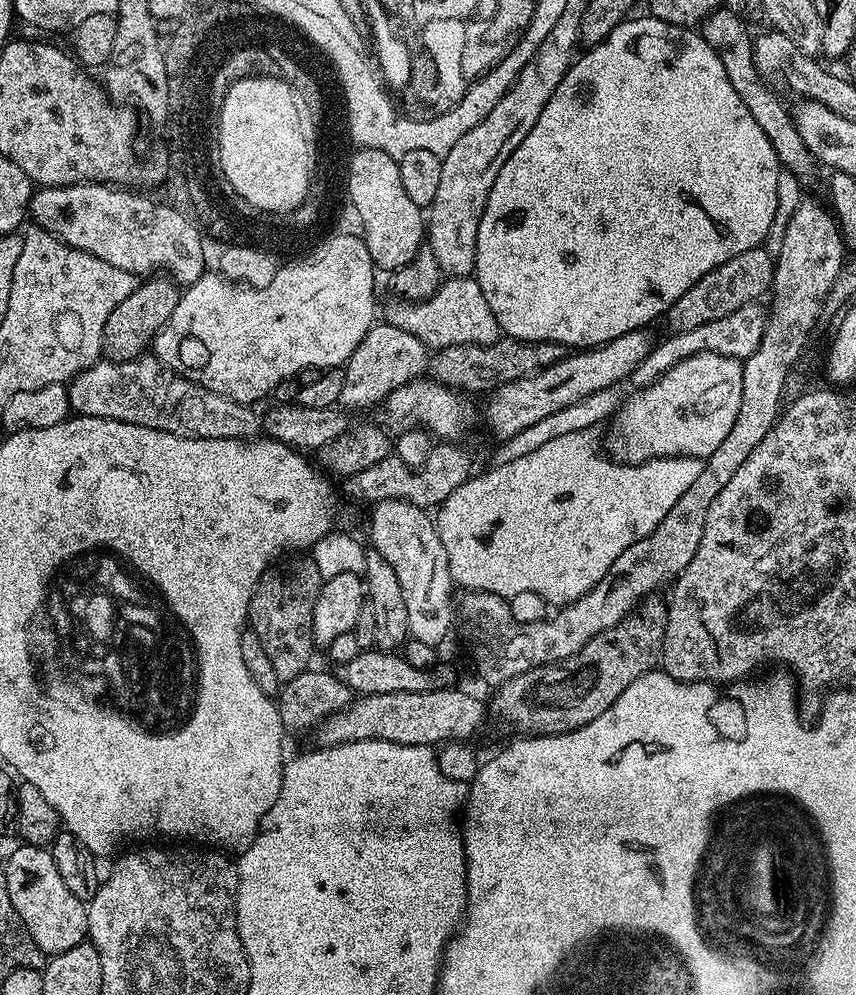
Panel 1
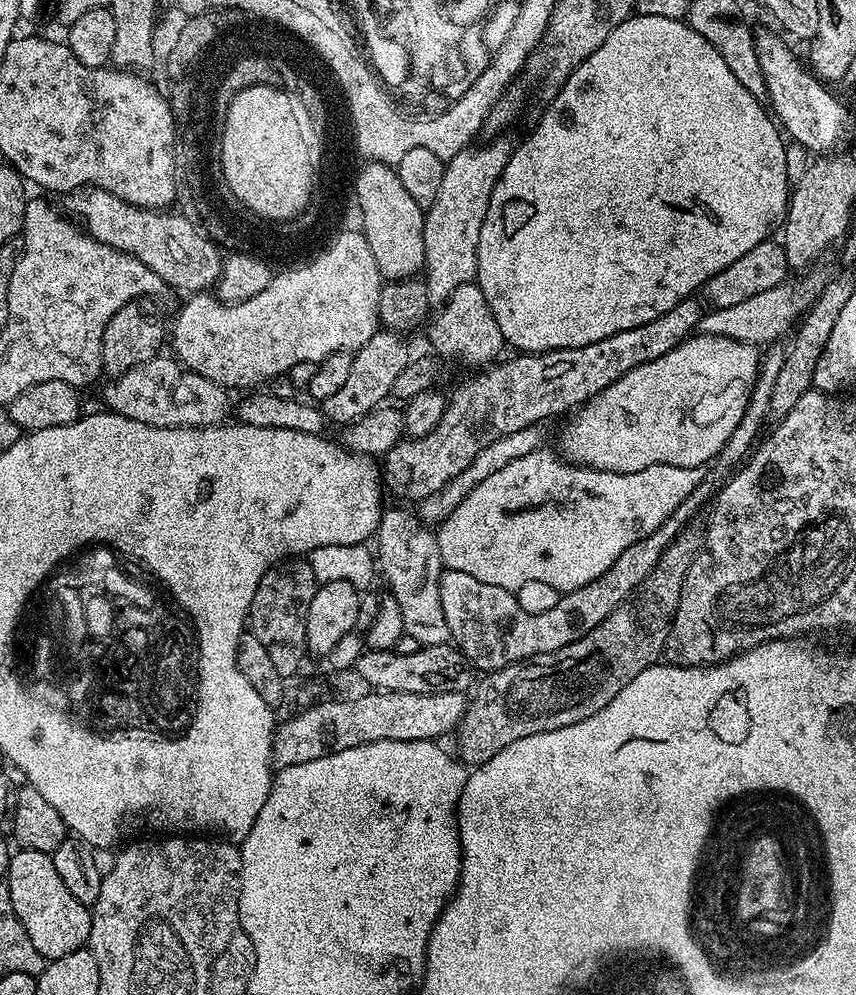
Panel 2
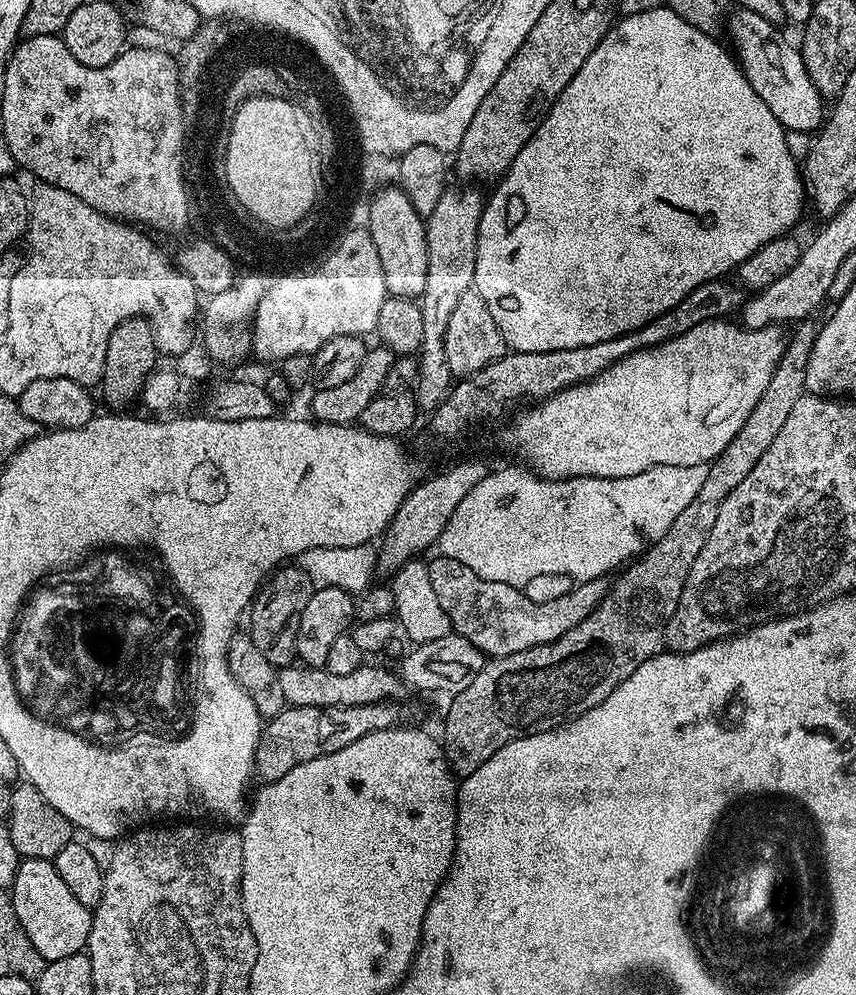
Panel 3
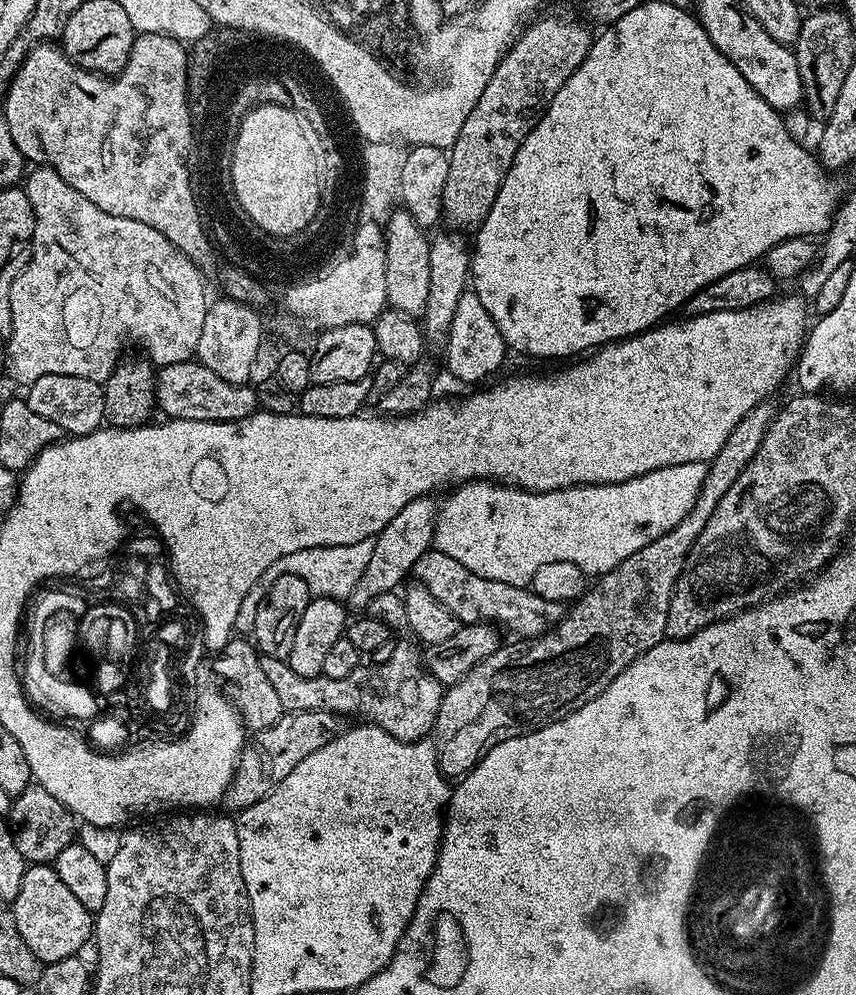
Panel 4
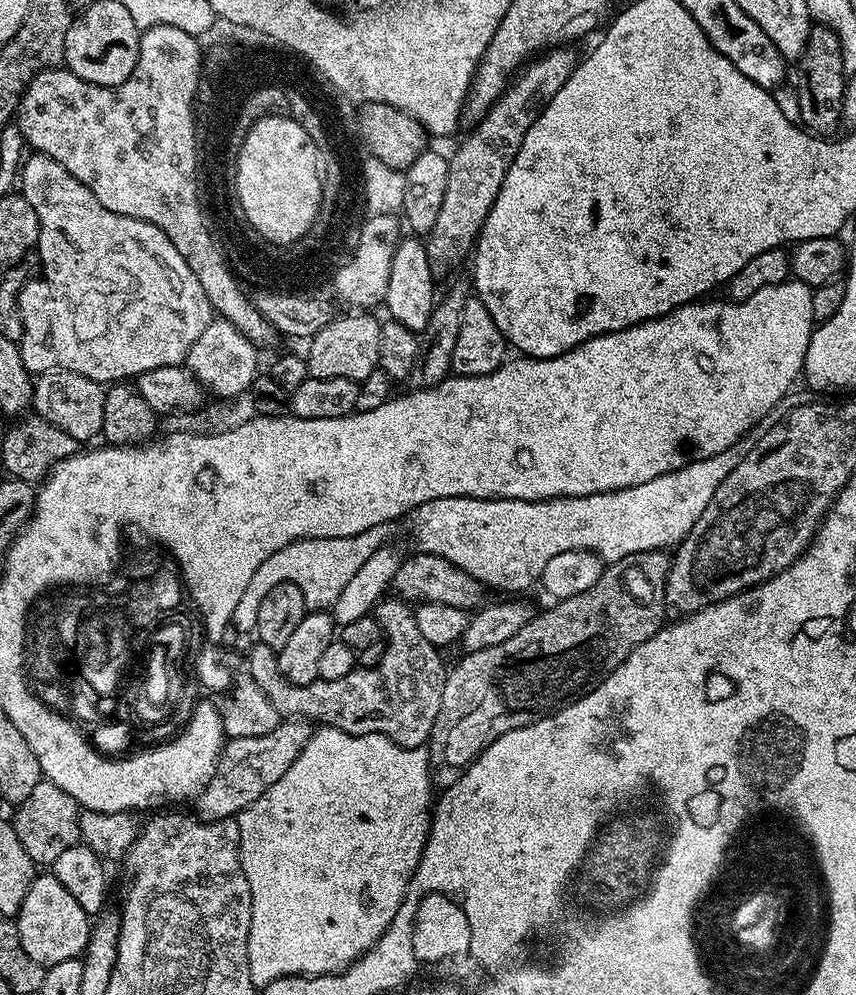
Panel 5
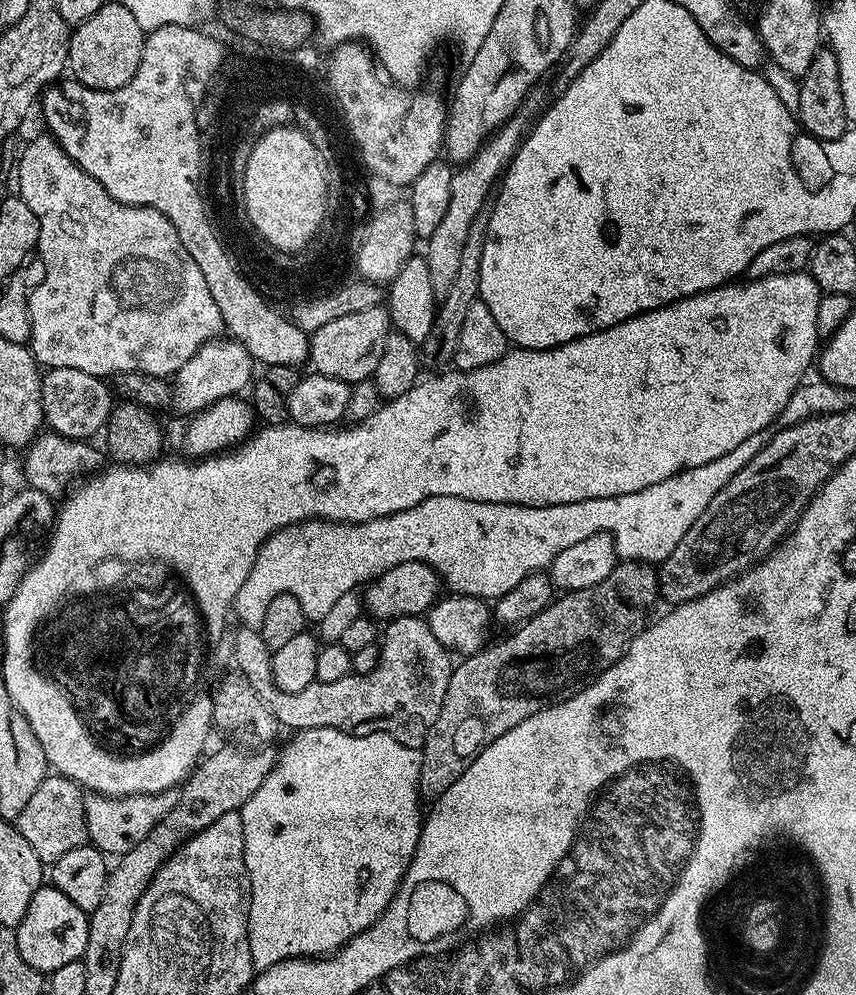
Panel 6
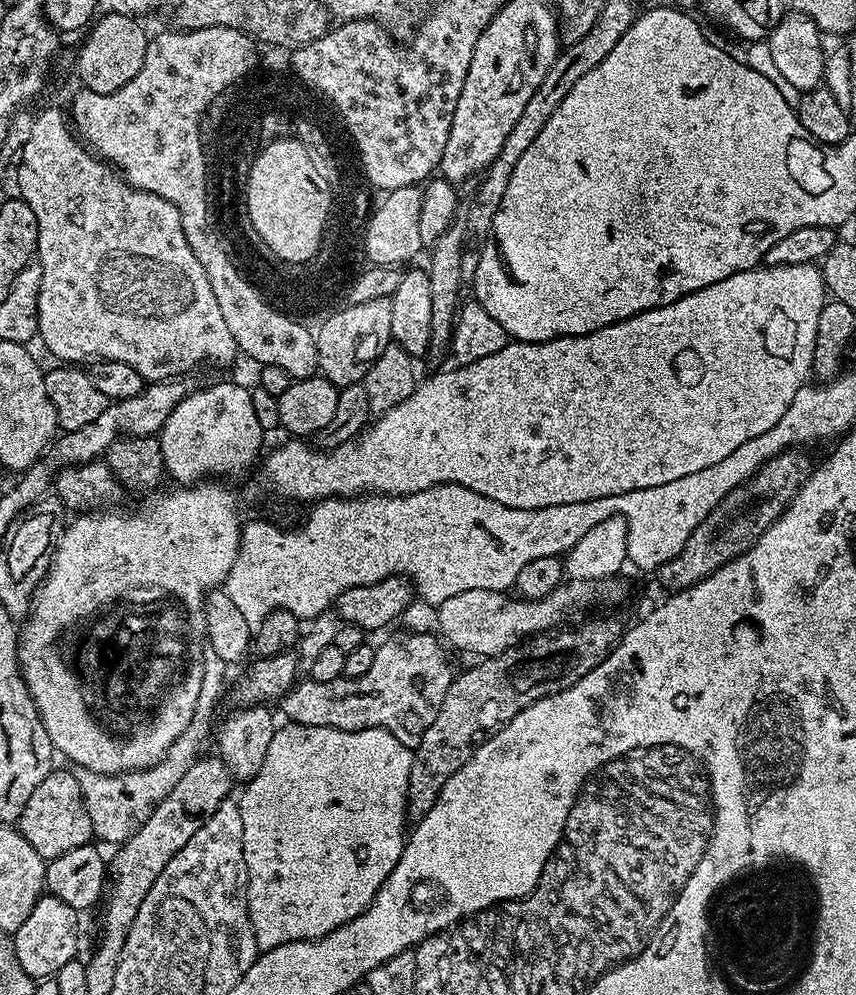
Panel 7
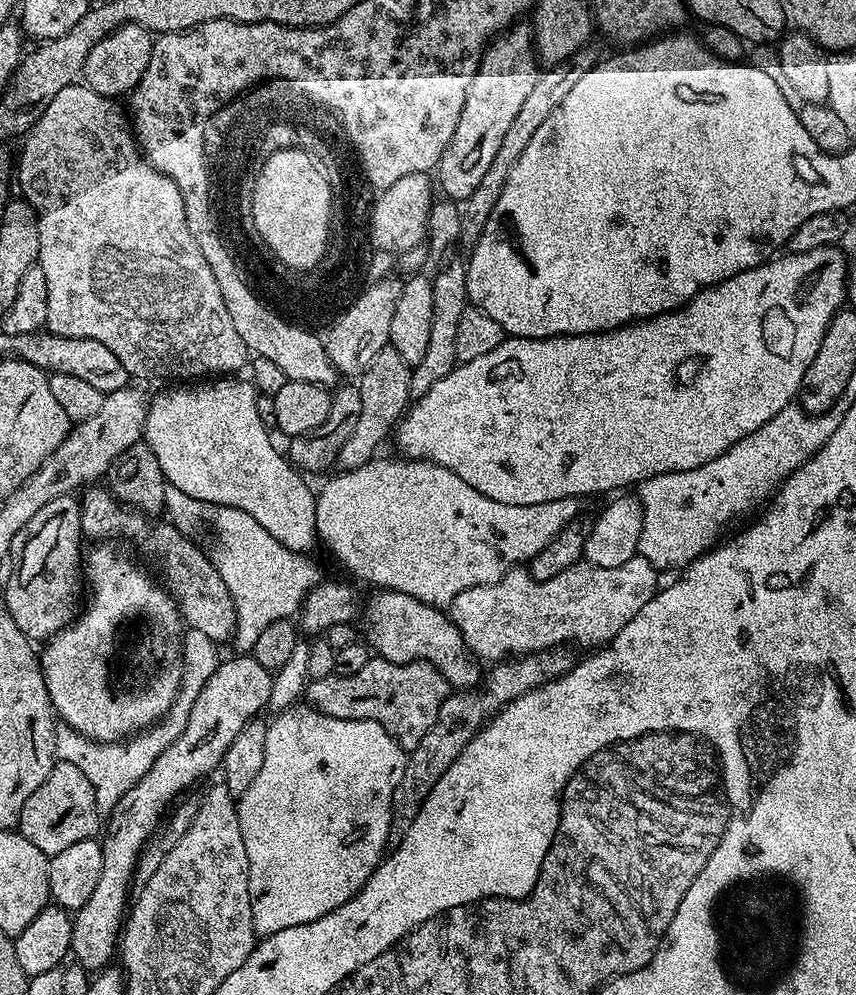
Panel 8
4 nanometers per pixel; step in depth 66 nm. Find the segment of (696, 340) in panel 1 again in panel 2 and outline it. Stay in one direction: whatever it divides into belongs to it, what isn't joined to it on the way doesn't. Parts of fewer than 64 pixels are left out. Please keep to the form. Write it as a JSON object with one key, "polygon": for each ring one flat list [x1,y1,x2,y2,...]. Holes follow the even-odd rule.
{"polygon":[[804,274,801,280,785,282,774,286,770,290,762,290,762,294,754,294,754,298,746,298,746,302,738,302,738,306,726,306,725,308,712,308,705,311,700,317,698,325,699,331,706,336,725,336,731,340,737,340,743,344,755,344,757,346,768,346,776,340,784,331,791,329,803,317,804,313,811,308,812,303,816,301,819,294,826,283,825,277,808,276,812,274]]}

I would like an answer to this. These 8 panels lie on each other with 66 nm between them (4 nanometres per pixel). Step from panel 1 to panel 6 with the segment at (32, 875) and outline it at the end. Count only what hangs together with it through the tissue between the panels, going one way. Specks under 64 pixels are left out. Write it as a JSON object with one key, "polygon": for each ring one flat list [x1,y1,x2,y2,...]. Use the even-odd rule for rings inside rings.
{"polygon":[[41,886,30,898,30,907,22,917,22,922,14,930,18,942,18,954,34,970,45,974,51,974,61,966,81,959,86,950,86,938,88,937,89,913,83,912,62,890,51,886]]}

